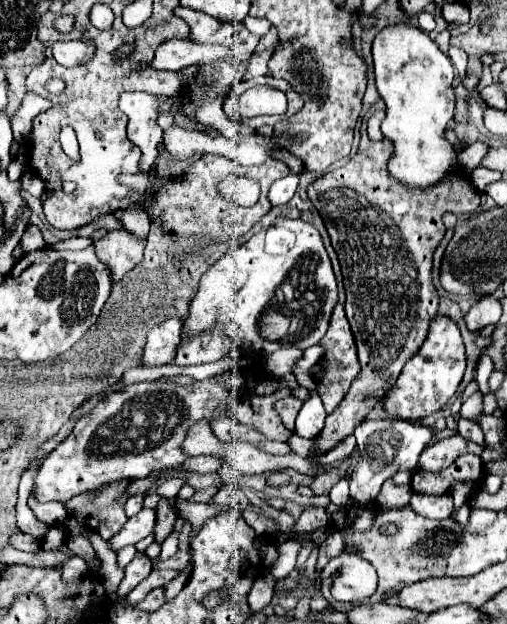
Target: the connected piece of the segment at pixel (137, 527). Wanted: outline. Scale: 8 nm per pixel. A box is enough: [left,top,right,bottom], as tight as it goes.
[109,509,155,549]

